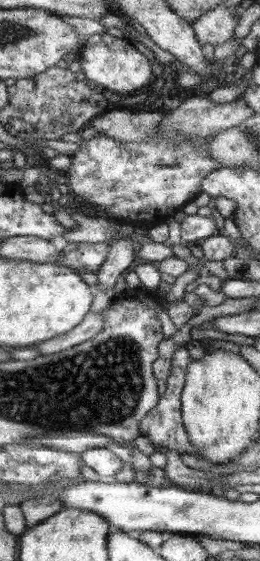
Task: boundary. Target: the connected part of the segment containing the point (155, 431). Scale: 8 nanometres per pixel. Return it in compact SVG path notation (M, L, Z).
M179 346L173 353L172 370L168 377L167 387L162 394L159 404L153 408L141 422L140 434L150 439L153 445L160 451L167 449L177 450L181 454L195 455L194 445L188 436L187 427L184 423L184 414L182 413L182 392L185 388L186 378L188 377L188 367L193 358L186 346Z

